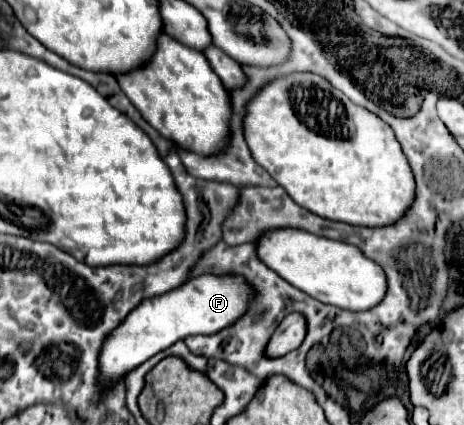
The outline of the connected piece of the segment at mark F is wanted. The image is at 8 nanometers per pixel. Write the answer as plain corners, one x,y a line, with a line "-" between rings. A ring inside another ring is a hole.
197,276
179,286
179,290
171,290
171,294
161,294
159,298
149,298
127,316
123,326
115,328
107,336
99,356
101,368
101,384
107,386
117,382
127,374
127,370
137,368
147,358
165,350
167,346
183,340
187,336
197,334
215,334
227,326
231,326
243,310
247,310
253,298
253,290
247,288
243,278
239,276

